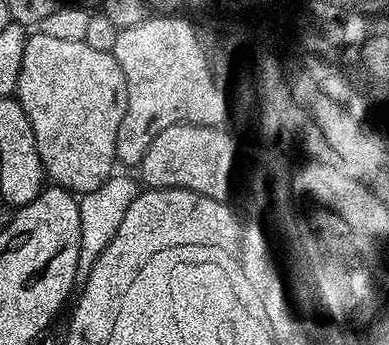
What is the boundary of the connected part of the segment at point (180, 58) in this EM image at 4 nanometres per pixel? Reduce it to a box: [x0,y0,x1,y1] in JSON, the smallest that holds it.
[113,19,219,168]

